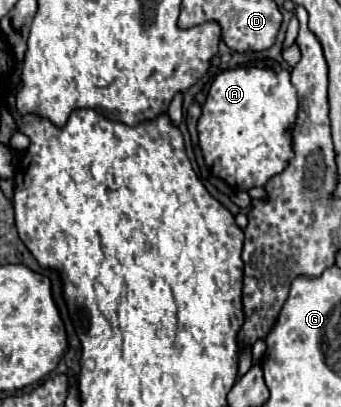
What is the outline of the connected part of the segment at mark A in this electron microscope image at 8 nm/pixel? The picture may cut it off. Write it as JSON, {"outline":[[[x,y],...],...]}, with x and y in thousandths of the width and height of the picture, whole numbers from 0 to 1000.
{"outline":[[[692,165],[651,174],[622,199],[604,253],[592,258],[592,283],[581,292],[587,366],[622,430],[657,440],[692,469],[774,459],[798,435],[821,430],[862,386],[850,322],[868,307],[874,268],[880,268],[874,229],[839,170],[804,174],[798,165]]]}

